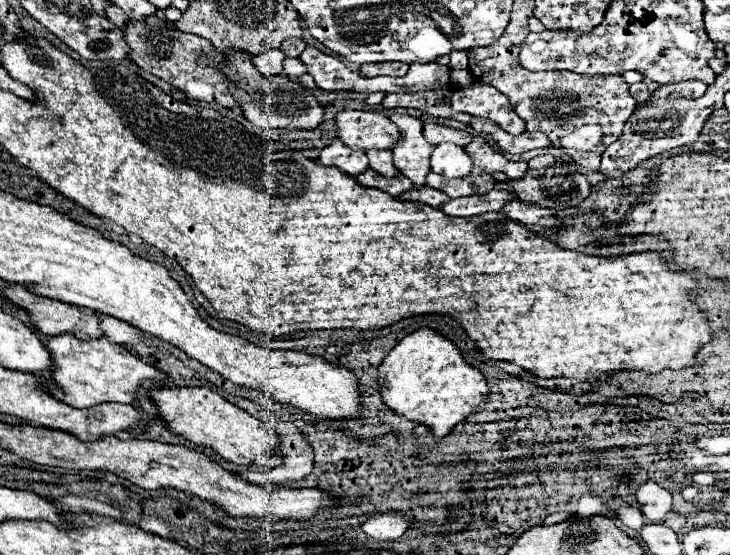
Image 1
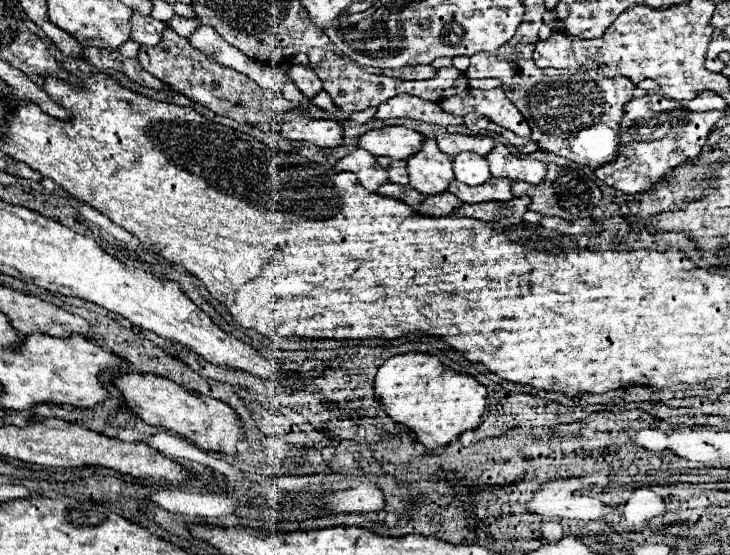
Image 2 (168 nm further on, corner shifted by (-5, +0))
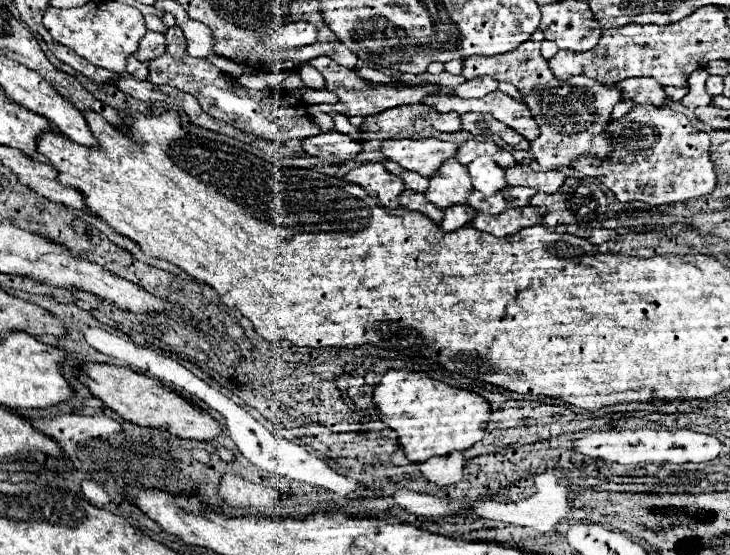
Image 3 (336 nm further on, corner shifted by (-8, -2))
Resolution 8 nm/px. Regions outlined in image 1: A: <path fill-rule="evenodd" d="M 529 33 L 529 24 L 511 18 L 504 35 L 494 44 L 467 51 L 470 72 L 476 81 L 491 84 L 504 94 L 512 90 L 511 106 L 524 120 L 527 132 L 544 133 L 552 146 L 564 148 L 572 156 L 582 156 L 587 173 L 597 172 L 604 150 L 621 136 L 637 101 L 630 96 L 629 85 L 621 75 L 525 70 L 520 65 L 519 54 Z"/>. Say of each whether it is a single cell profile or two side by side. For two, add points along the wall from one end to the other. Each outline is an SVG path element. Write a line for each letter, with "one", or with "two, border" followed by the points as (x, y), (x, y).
A: one

